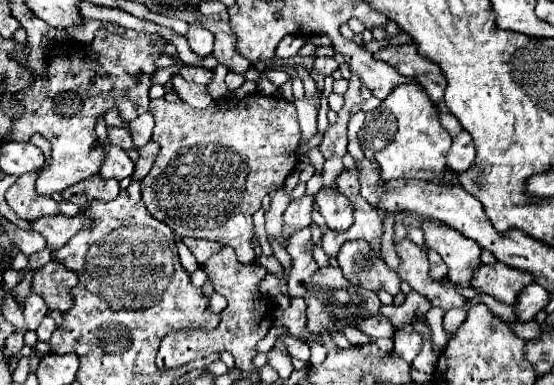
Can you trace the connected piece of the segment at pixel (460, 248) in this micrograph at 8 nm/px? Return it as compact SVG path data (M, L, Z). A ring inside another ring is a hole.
M421 221L421 229L425 233L425 247L437 251L447 263L449 279L459 287L469 287L475 269L481 265L481 247L441 221Z

